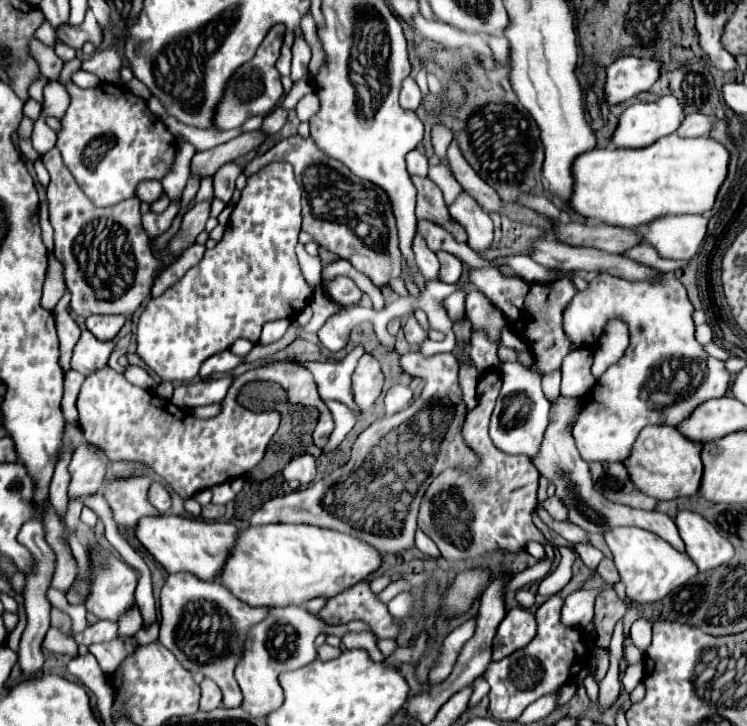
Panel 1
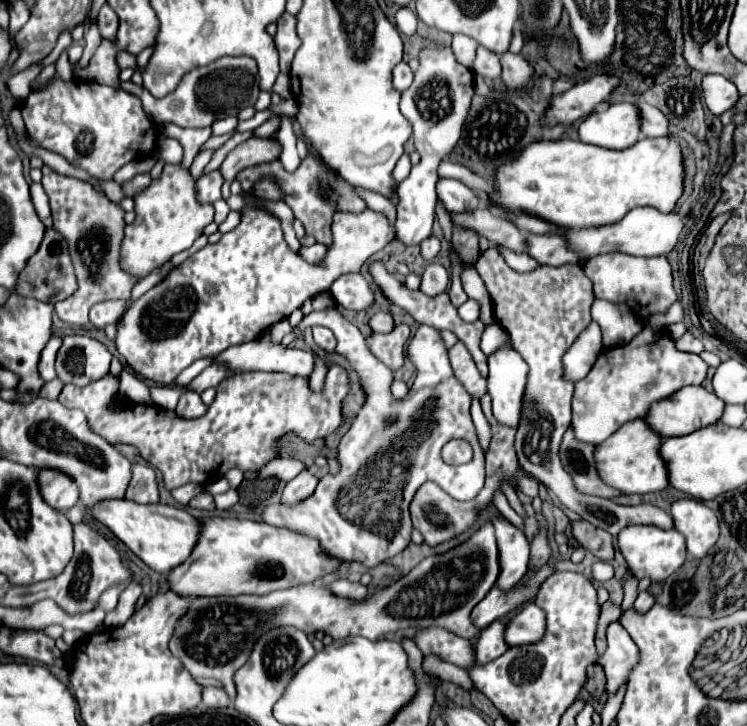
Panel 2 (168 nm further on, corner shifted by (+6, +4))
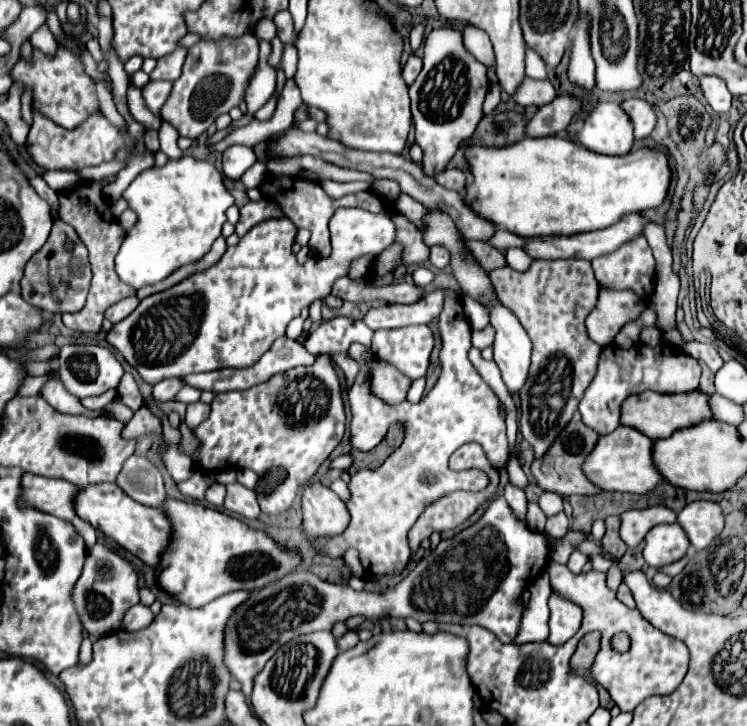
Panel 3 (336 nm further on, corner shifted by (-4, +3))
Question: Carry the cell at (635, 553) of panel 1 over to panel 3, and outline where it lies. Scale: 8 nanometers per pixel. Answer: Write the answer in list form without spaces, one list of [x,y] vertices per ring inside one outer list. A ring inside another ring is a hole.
[[[658,524],[644,540],[644,560],[652,568],[662,568],[682,560],[690,548],[690,540],[678,524]]]

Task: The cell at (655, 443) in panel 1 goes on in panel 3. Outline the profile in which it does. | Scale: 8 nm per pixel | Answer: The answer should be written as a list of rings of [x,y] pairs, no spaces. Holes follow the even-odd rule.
[[[618,426],[612,434],[600,436],[596,448],[584,462],[584,474],[608,492],[630,492],[630,494],[646,494],[654,490],[664,478],[656,470],[652,460],[652,446],[654,442],[644,436],[640,430],[630,426]]]

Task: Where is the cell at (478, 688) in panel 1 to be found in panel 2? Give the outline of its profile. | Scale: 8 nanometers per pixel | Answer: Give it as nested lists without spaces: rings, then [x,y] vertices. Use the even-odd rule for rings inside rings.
[[[516,609],[516,611],[508,613],[506,617],[502,617],[502,619],[498,619],[498,621],[494,621],[494,623],[490,623],[490,625],[482,631],[482,635],[480,635],[478,643],[476,643],[478,663],[482,663],[482,661],[484,661],[484,663],[486,663],[486,661],[492,661],[492,659],[500,657],[500,655],[508,649],[506,639],[504,639],[506,625],[516,617],[516,613],[518,613],[518,611],[522,611],[522,609]]]

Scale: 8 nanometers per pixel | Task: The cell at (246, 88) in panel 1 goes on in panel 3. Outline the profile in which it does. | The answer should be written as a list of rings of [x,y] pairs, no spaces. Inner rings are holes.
[[[248,34],[248,38],[238,38],[236,42],[222,42],[222,46],[198,42],[188,50],[182,76],[174,82],[172,94],[164,102],[160,116],[170,122],[180,136],[192,140],[200,138],[220,114],[228,114],[244,102],[256,64],[258,40],[252,38],[252,34]]]

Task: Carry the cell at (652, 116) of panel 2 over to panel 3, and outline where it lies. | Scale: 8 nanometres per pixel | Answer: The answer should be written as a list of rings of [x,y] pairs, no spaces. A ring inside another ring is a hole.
[[[632,98],[632,100],[624,100],[622,102],[624,110],[628,110],[632,124],[634,124],[634,136],[636,140],[644,140],[652,134],[652,130],[656,128],[656,108],[652,104],[648,104],[646,100],[640,98]]]

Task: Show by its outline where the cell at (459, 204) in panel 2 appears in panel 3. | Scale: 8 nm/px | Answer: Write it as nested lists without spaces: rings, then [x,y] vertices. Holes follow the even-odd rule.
[[[444,170],[444,174],[436,176],[436,182],[448,190],[466,194],[466,176],[462,170]]]

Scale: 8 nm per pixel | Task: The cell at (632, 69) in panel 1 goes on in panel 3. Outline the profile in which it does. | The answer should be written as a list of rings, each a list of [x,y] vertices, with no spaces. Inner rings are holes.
[[[556,96],[550,104],[540,106],[538,112],[528,122],[528,136],[554,136],[568,128],[568,124],[582,112],[582,98],[576,96]]]

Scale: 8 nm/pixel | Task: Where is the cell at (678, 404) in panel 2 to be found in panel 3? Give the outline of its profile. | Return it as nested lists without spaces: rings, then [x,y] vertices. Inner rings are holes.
[[[690,390],[684,394],[656,394],[656,392],[644,392],[636,394],[636,398],[628,398],[624,402],[624,422],[626,426],[638,428],[642,434],[646,434],[650,440],[668,438],[672,432],[680,428],[690,428],[700,422],[706,422],[712,418],[710,408],[710,394],[702,390]]]

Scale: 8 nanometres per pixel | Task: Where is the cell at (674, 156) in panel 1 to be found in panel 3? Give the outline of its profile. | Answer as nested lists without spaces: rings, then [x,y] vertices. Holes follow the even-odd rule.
[[[524,138],[516,146],[506,146],[500,150],[488,150],[482,146],[470,146],[466,150],[470,170],[474,174],[472,184],[466,190],[466,202],[484,218],[496,222],[500,228],[510,230],[518,236],[538,238],[554,234],[580,234],[608,228],[620,222],[626,214],[646,212],[664,204],[672,180],[672,170],[666,152],[660,148],[638,148],[624,156],[604,156],[584,146],[558,138]]]

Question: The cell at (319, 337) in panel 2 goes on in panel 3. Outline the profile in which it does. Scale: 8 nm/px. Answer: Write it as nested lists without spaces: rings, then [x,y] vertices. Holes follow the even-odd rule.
[[[332,318],[322,324],[318,324],[308,340],[306,350],[308,352],[326,352],[334,358],[334,362],[342,368],[346,374],[348,386],[352,386],[356,378],[356,362],[348,356],[348,346],[352,342],[371,344],[374,332],[364,324],[362,320],[352,318]]]

